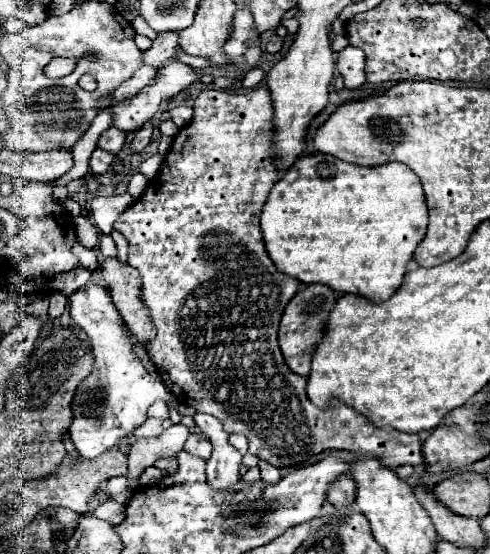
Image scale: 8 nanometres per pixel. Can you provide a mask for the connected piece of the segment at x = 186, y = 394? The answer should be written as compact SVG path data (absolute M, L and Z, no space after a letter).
M255 87L251 91L247 90L245 99L241 99L241 94L225 93L223 89L203 89L197 95L197 99L193 101L193 119L185 127L181 127L181 131L173 137L171 149L167 151L165 161L163 161L157 177L149 183L147 191L125 213L121 213L121 217L115 221L115 229L119 233L123 233L125 239L129 241L127 263L133 265L141 273L141 301L147 307L151 321L157 329L157 337L147 343L147 353L149 353L151 361L155 363L167 391L173 393L179 403L191 405L199 413L209 413L209 415L219 417L219 421L225 425L225 431L229 431L229 433L243 433L249 439L249 453L257 455L259 459L269 461L275 467L305 463L311 455L317 455L317 453L327 451L327 449L345 449L345 451L355 451L361 455L369 453L369 455L381 457L385 461L385 465L389 465L389 467L399 467L399 465L409 463L415 469L423 469L425 467L423 441L419 439L419 435L401 433L393 427L381 427L381 429L373 427L363 415L359 415L355 409L341 403L339 399L333 399L329 403L331 407L329 405L327 407L313 405L307 397L307 391L305 391L307 377L293 373L281 355L281 349L277 343L279 321L281 321L285 305L299 291L301 283L295 277L289 277L289 275L277 271L275 263L271 261L271 257L265 251L263 235L259 229L261 207L263 207L271 187L281 179L279 159L275 157L275 149L273 149L273 117L275 117L275 109L273 109L273 99L271 99L267 87Z

